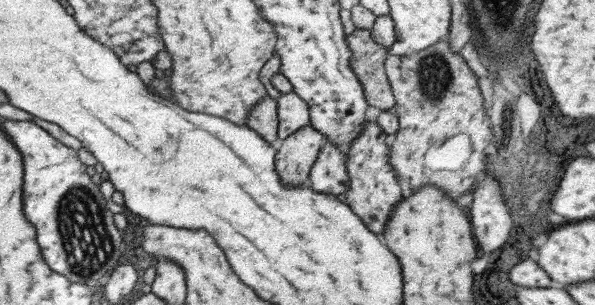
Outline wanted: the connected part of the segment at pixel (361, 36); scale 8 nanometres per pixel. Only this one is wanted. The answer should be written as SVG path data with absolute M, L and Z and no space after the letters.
M361 28L345 35L345 41L351 51L351 71L363 89L365 101L380 110L392 109L394 97L384 71L384 61L389 54L385 46L371 39L370 30Z

